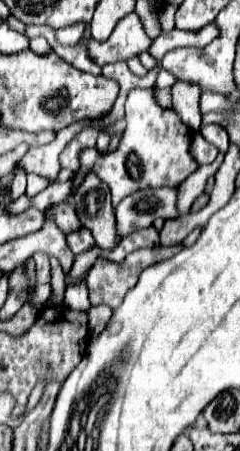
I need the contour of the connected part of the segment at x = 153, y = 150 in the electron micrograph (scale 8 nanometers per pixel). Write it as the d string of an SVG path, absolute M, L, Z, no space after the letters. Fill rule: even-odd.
M132 89L125 102L126 128L120 147L110 155L100 155L98 149L80 153L80 171L94 171L112 191L112 205L116 207L126 195L148 187L178 185L192 175L200 165L190 155L192 131L182 123L176 111L156 105L154 89Z

